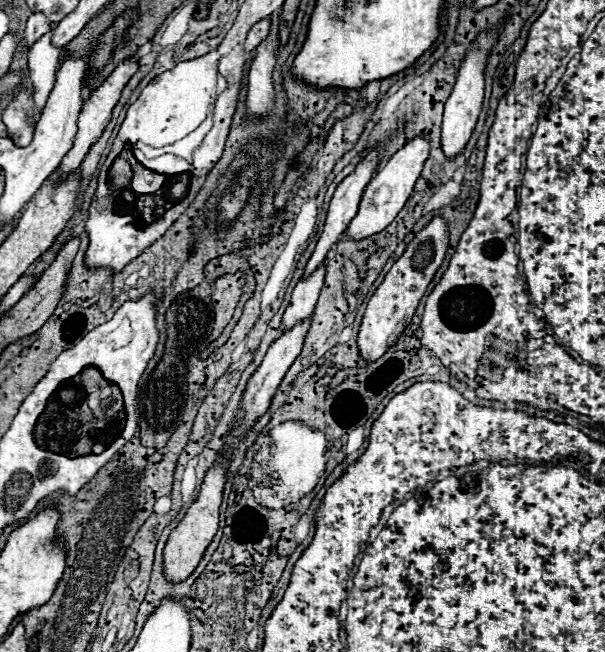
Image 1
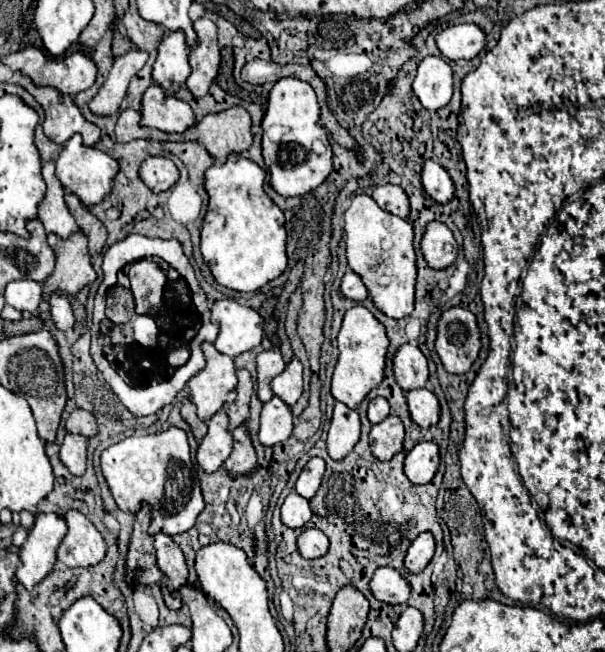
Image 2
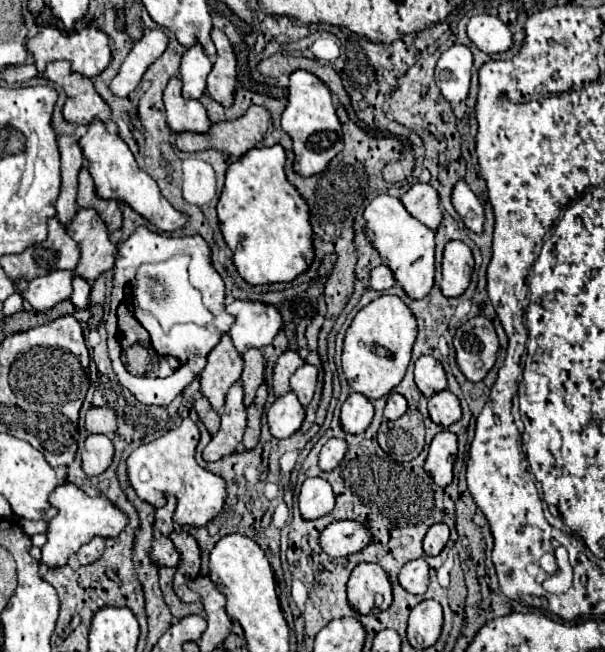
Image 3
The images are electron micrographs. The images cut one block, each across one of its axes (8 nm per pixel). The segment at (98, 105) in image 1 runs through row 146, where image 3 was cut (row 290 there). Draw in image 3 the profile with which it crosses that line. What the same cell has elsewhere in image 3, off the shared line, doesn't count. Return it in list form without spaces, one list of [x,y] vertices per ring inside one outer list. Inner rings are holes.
[[[74,278],[72,280],[72,298],[70,302],[74,304],[76,310],[88,308],[90,304],[90,284],[84,278]]]

